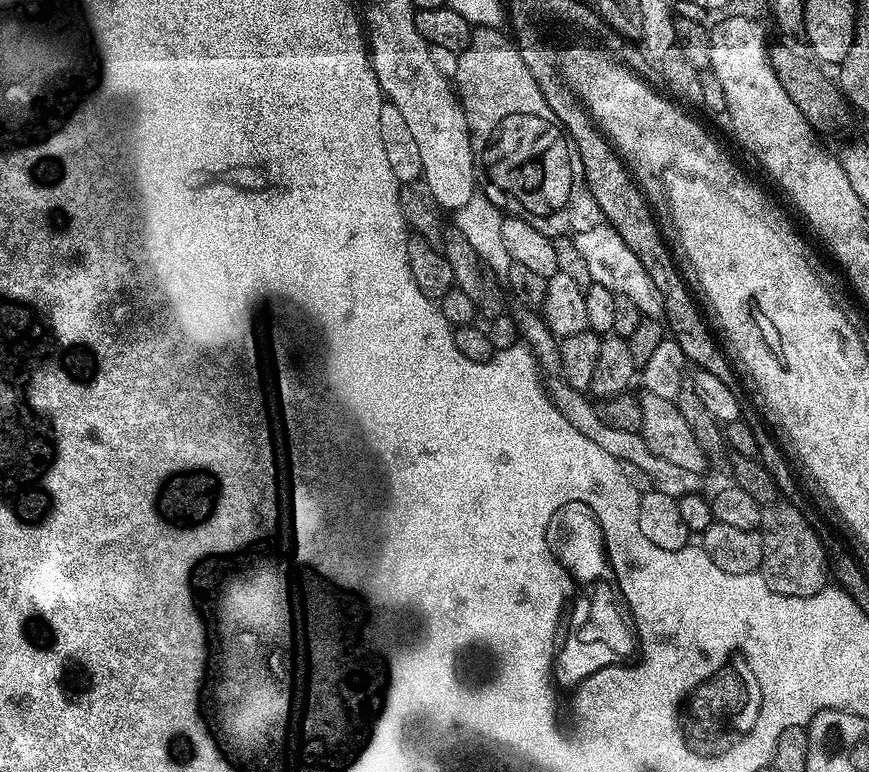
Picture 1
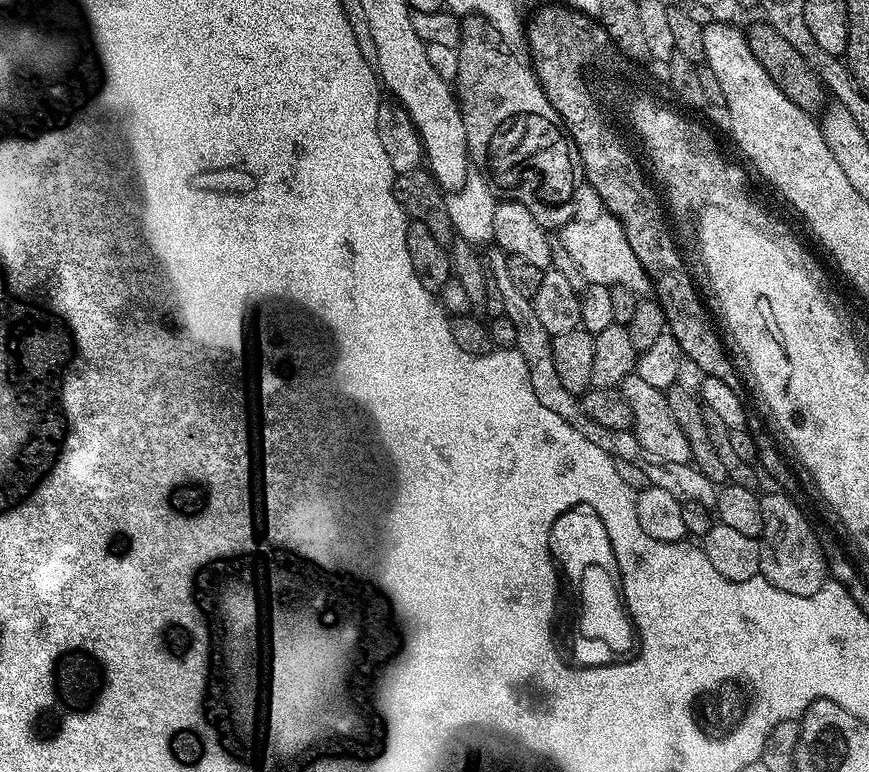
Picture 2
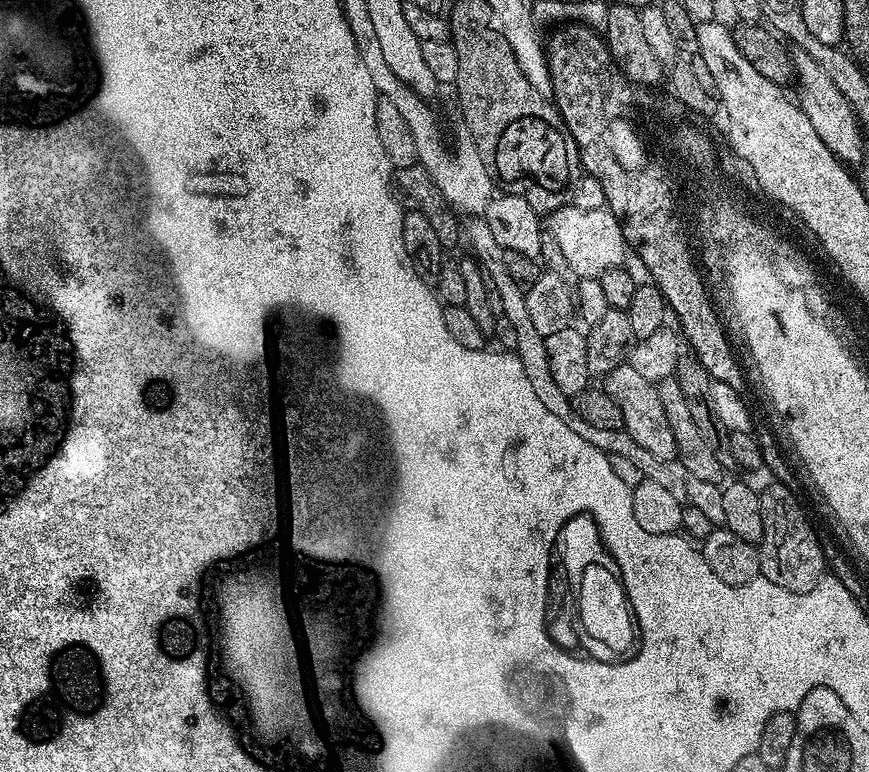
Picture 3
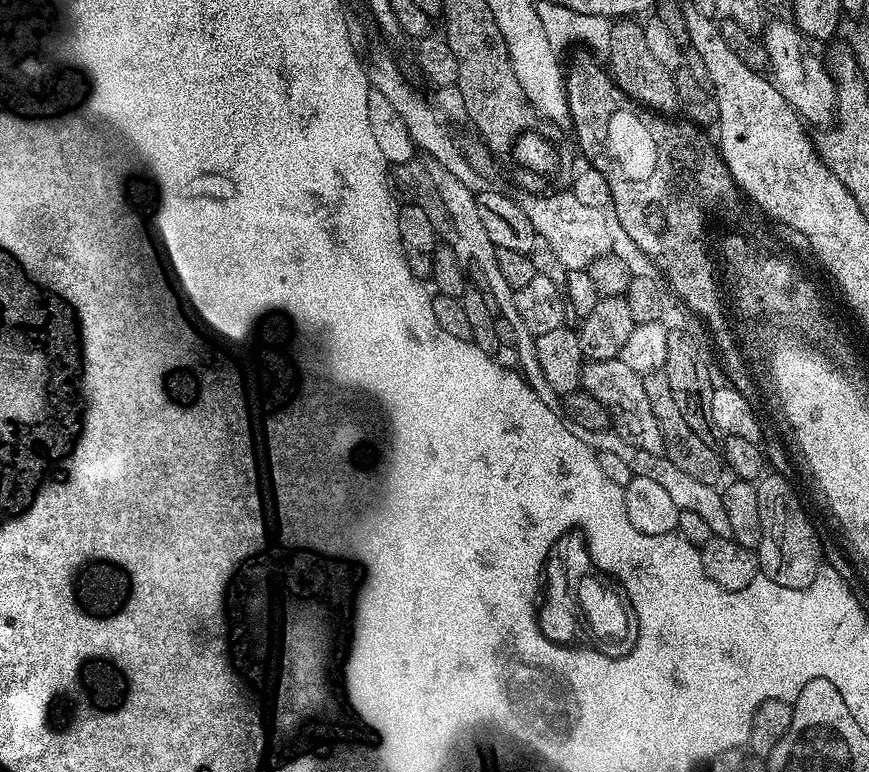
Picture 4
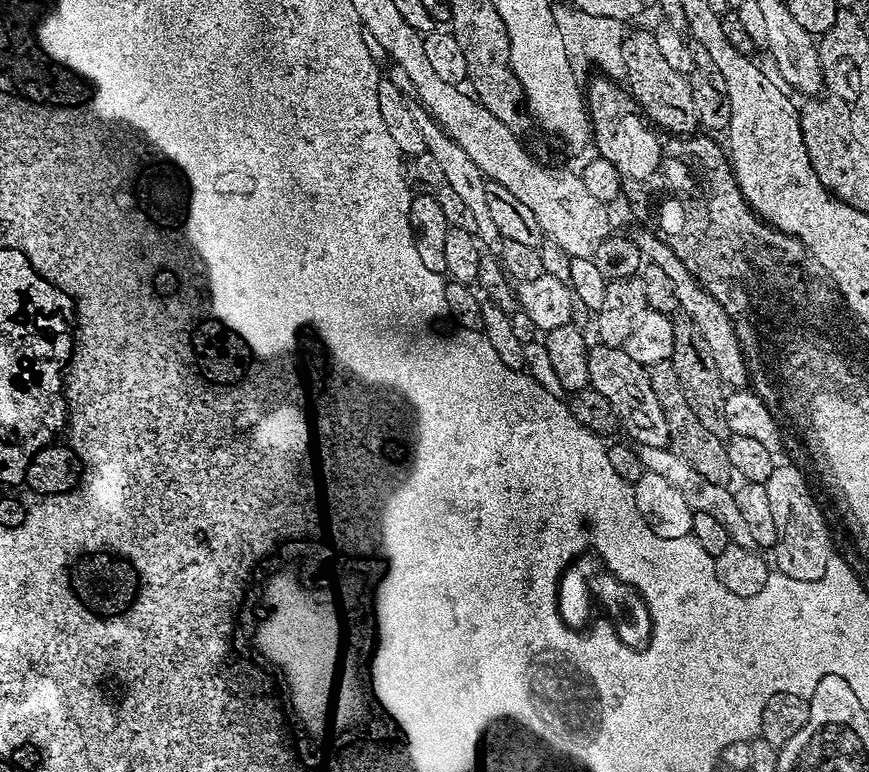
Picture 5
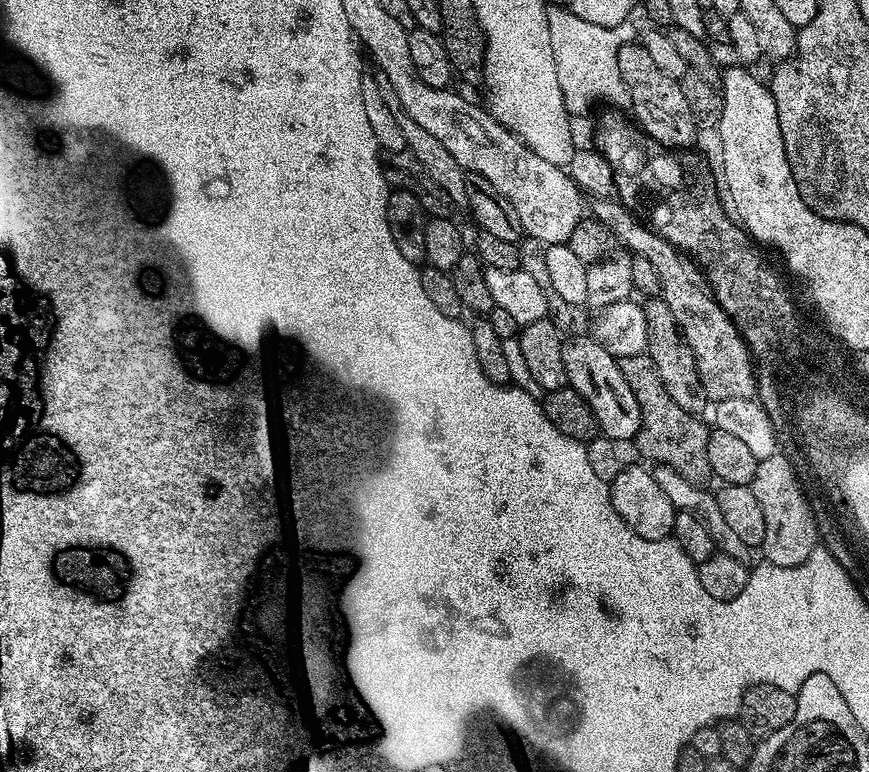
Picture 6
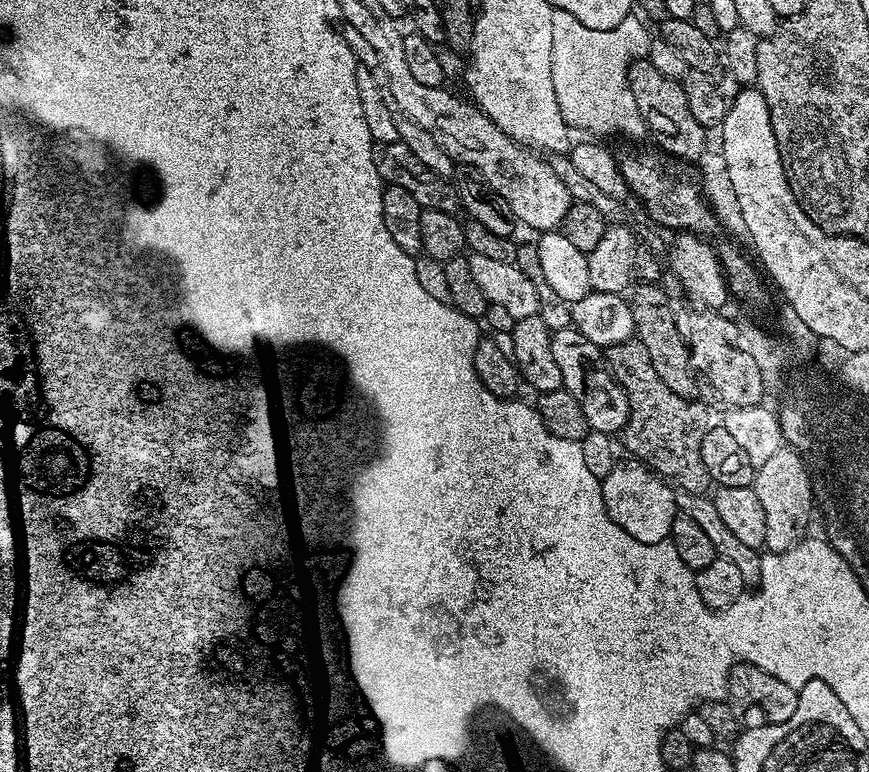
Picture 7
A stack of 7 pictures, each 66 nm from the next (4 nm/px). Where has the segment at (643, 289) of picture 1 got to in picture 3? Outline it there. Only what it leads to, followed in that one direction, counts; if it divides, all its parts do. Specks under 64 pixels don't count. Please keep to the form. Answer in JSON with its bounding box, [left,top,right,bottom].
[546,206,626,278]

